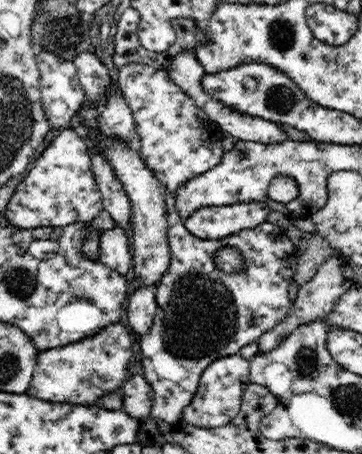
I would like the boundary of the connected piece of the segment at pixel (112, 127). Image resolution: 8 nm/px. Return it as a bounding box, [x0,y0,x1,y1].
[100,84,138,144]

